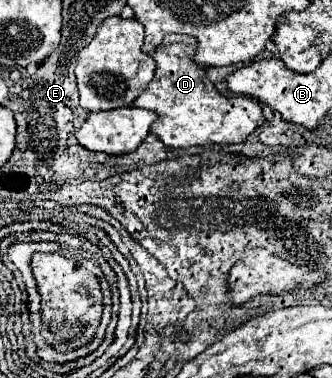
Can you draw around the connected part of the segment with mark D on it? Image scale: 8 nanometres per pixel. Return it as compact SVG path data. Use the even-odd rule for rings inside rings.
M168 34L156 48L156 74L136 100L134 106L154 110L158 114L150 132L156 134L168 148L190 148L208 142L214 144L238 144L244 142L256 126L262 126L262 106L254 98L246 96L222 96L208 80L204 68L194 64L196 40L184 34Z

